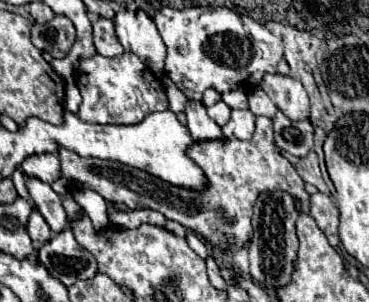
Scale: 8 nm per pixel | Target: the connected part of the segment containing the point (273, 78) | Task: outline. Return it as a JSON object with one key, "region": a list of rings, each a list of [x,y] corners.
{"region":[[[265,75],[261,89],[267,91],[267,95],[271,95],[273,103],[291,119],[291,121],[301,121],[309,117],[309,97],[305,87],[293,79],[293,77],[285,77],[285,75]]]}

